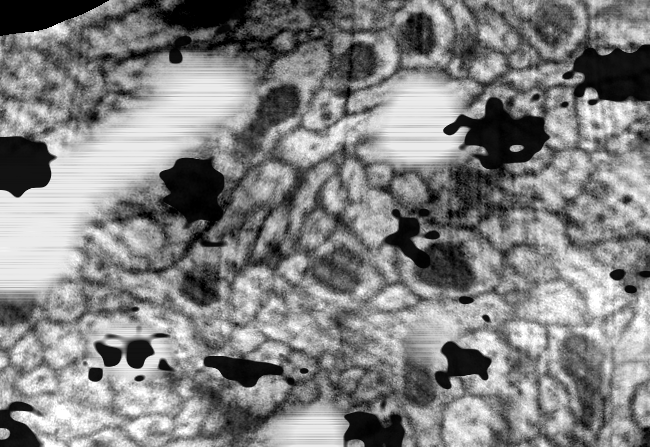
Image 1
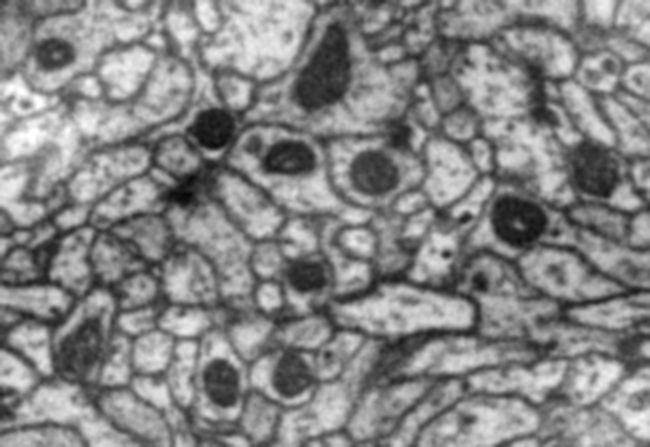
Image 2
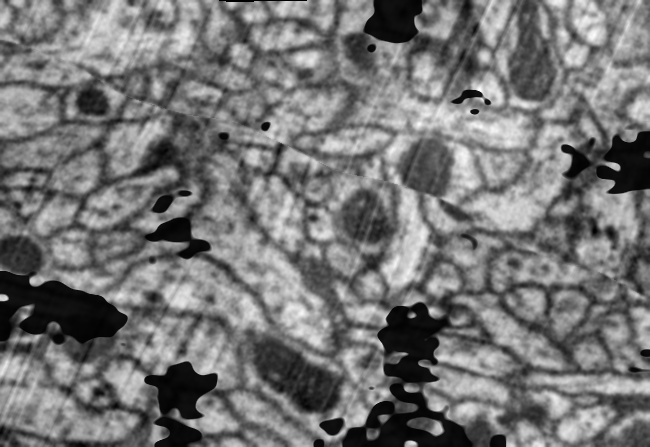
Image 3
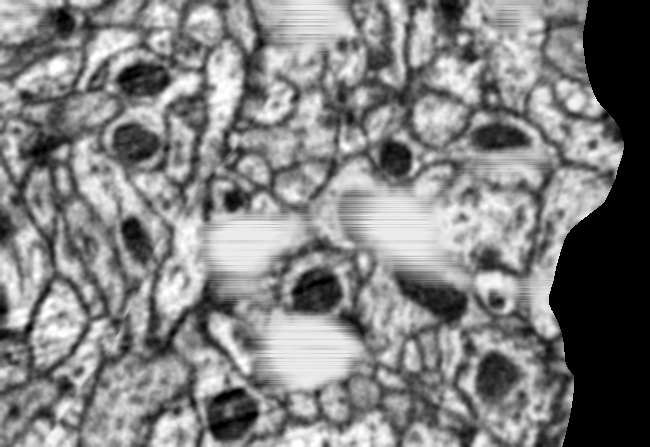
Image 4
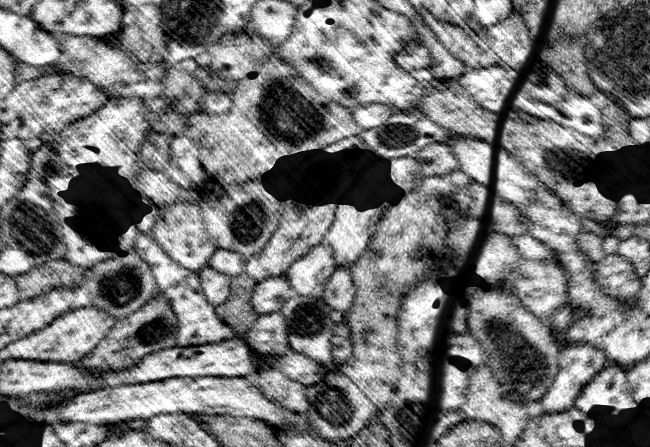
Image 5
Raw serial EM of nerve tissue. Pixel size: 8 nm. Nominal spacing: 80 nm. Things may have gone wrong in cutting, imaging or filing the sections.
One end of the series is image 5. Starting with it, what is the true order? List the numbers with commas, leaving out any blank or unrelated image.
5, 2, 4, 1, 3

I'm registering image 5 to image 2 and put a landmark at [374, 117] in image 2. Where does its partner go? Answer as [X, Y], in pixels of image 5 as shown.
[241, 164]

